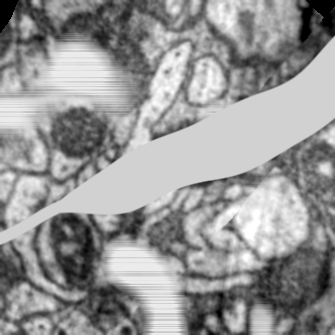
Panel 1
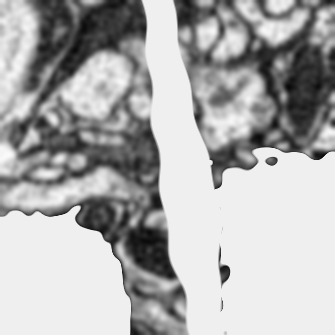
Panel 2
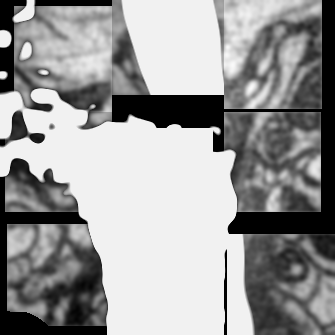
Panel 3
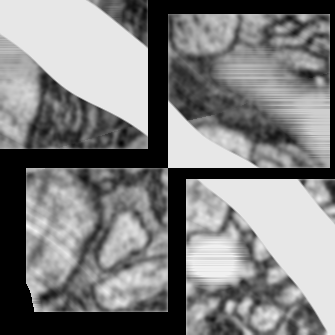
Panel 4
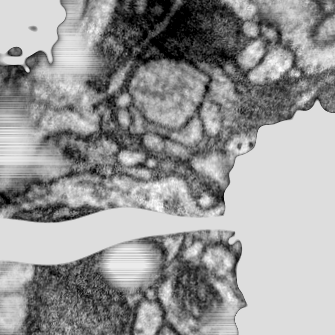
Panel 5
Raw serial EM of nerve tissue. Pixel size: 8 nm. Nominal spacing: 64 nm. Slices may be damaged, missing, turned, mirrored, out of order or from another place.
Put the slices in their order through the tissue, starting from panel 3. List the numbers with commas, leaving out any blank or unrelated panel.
3, 2, 5, 1, 4

